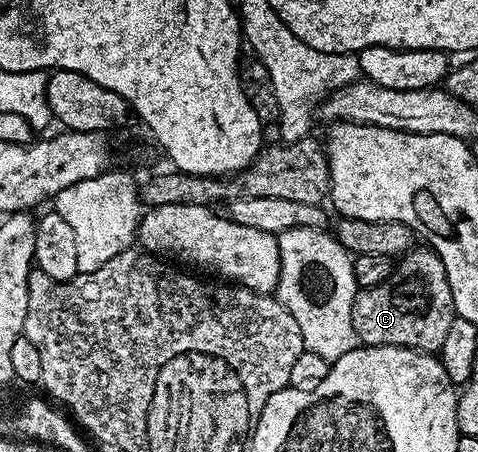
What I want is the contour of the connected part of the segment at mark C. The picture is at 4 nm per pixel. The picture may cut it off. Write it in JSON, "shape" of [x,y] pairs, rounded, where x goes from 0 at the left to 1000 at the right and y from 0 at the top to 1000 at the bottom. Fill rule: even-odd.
{"shape":[[[868,546],[860,551],[856,560],[847,562],[847,566],[826,584],[824,606],[818,608],[818,613],[803,617],[803,626],[795,626],[787,635],[751,639],[736,670],[736,723],[745,732],[745,741],[757,763],[818,763],[820,768],[870,772],[879,781],[914,783],[929,768],[929,748],[937,741],[937,723],[946,723],[946,706],[950,699],[954,699],[954,695],[950,673],[946,670],[946,635],[937,635],[937,608],[929,600],[925,569],[910,551],[897,546]]]}

